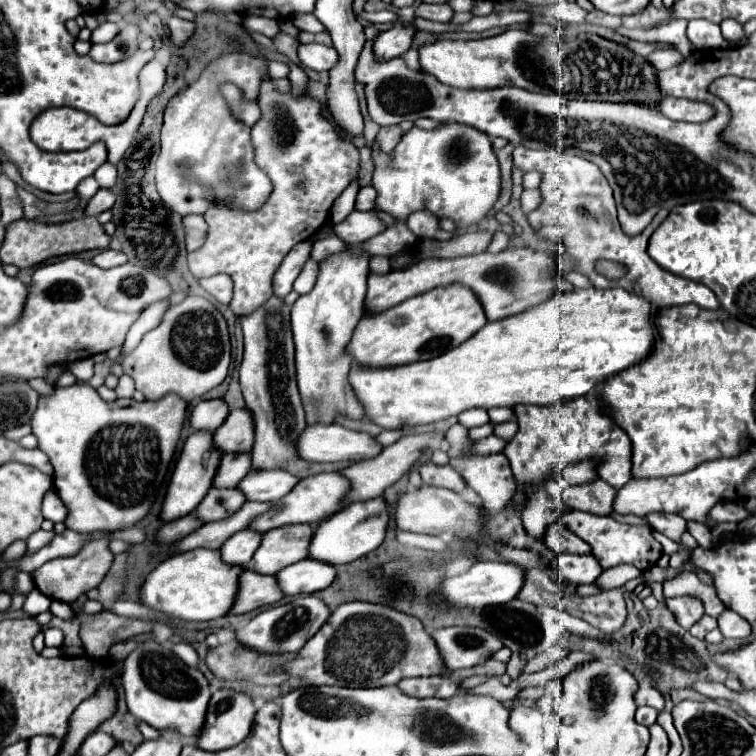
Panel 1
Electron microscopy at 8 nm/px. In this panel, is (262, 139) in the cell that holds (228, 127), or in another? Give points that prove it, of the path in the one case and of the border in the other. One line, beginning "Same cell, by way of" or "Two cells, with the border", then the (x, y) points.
Two cells, with the border (271, 193), (273, 187), (270, 178), (254, 161), (254, 150), (250, 141), (250, 127)

